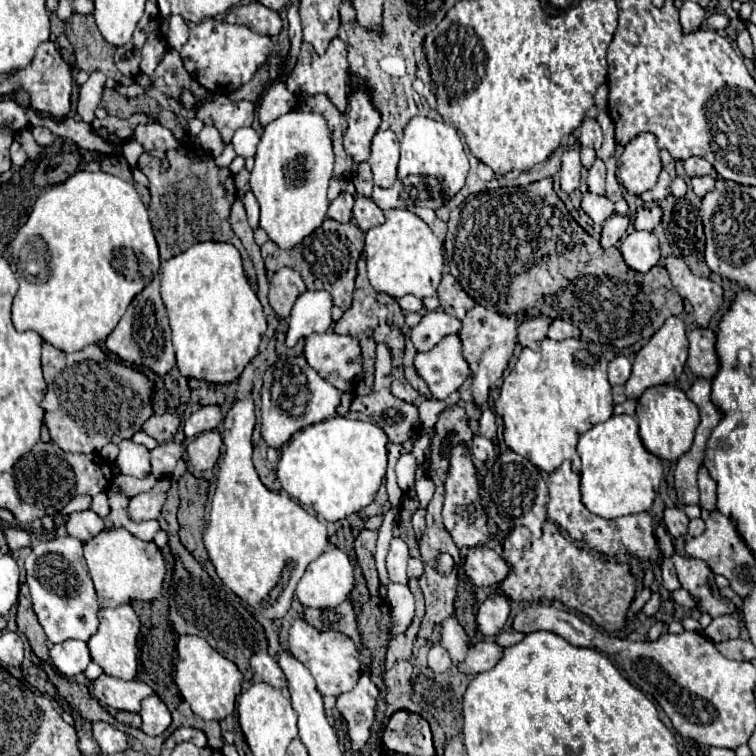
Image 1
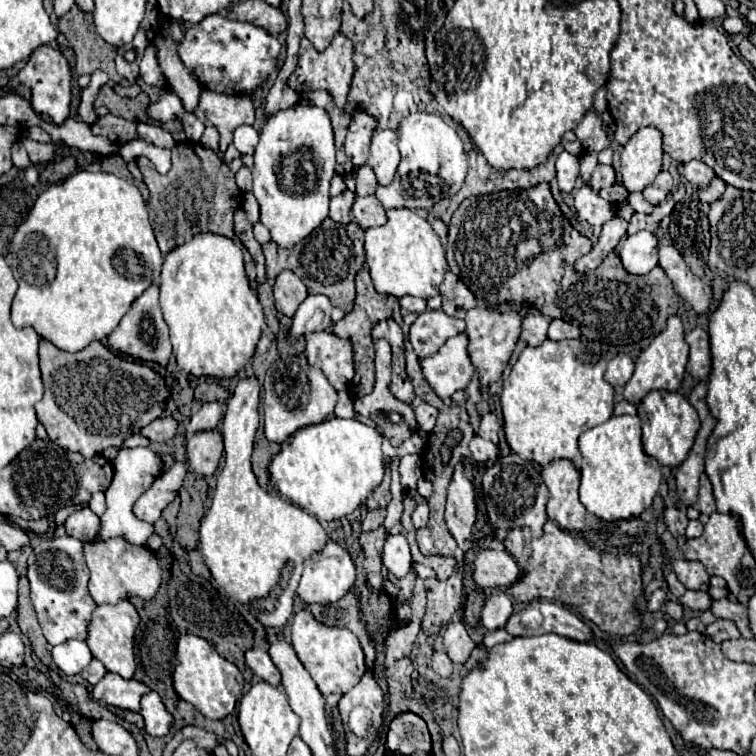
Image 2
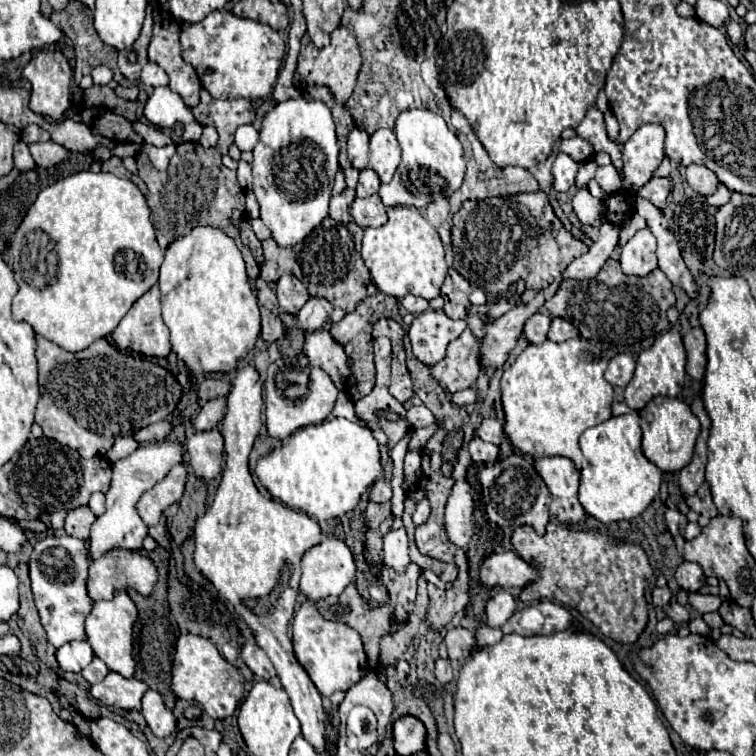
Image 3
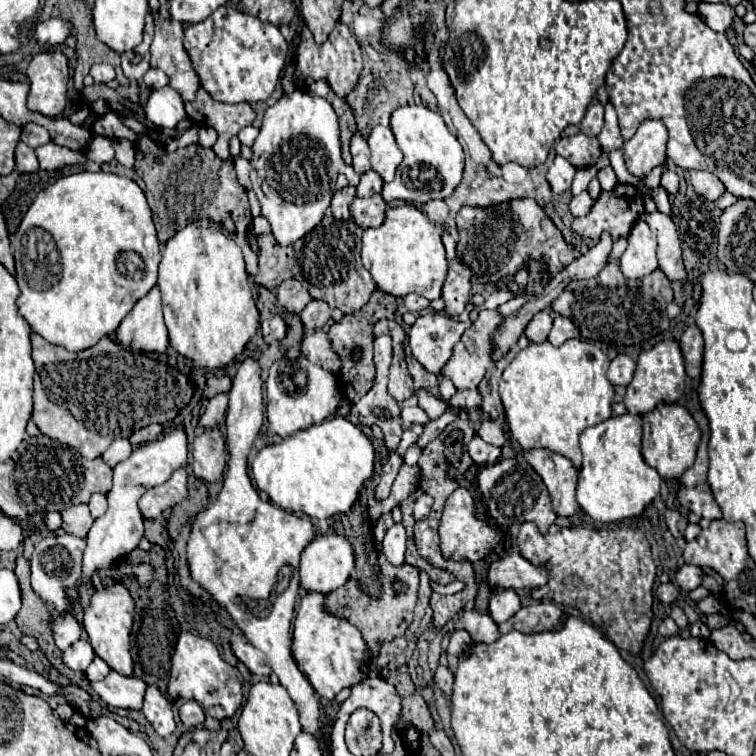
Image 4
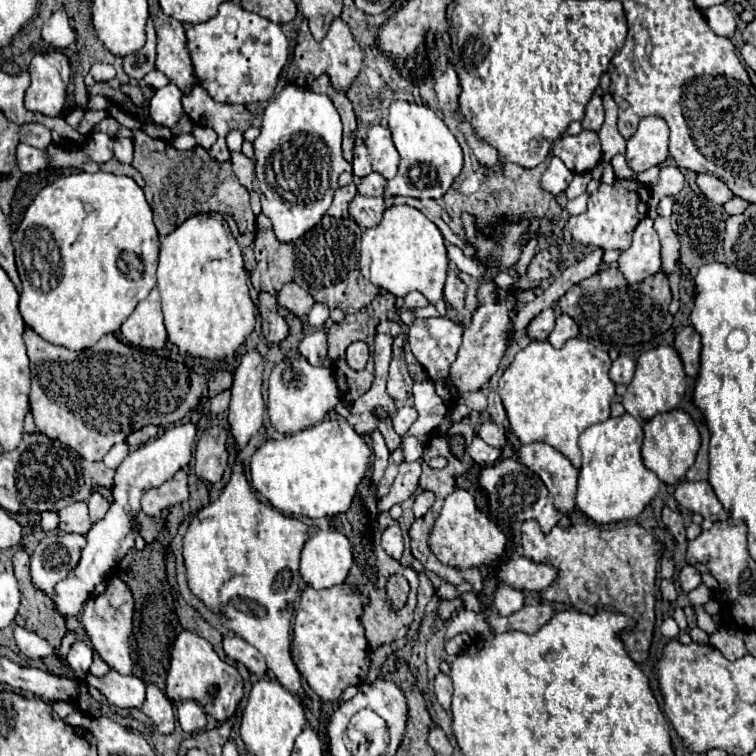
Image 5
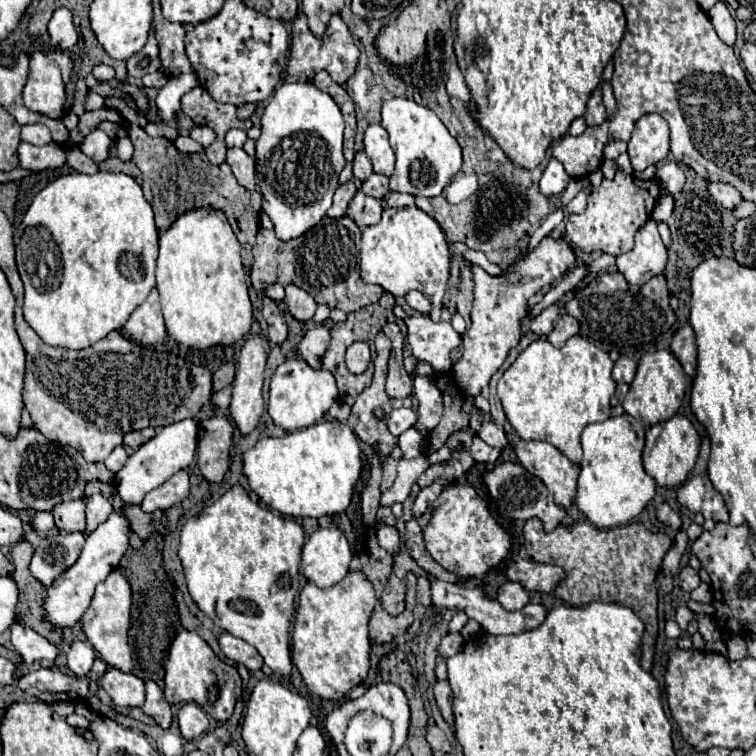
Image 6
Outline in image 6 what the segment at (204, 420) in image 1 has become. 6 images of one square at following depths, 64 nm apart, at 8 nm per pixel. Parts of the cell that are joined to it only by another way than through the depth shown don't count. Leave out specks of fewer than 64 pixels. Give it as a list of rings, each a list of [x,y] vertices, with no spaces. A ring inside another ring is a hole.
[[[222,388],[220,392],[212,394],[212,402],[216,408],[228,408],[230,406],[230,396],[232,396],[232,388]]]

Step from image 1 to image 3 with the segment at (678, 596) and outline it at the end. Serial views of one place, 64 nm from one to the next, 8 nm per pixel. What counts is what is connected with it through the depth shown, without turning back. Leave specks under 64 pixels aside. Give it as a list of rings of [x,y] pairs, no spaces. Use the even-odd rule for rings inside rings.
[[[690,592],[688,594],[688,604],[700,612],[700,614],[706,614],[706,612],[716,612],[722,604],[722,598],[720,596],[712,596],[712,594],[700,594],[700,592]]]

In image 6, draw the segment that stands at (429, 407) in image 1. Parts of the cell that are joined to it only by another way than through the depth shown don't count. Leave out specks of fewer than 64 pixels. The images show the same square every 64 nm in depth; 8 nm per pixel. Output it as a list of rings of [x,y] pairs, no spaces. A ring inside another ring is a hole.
[[[398,408],[392,412],[392,416],[388,418],[388,430],[394,436],[400,436],[402,432],[406,432],[408,428],[412,428],[416,422],[416,412],[412,408]]]

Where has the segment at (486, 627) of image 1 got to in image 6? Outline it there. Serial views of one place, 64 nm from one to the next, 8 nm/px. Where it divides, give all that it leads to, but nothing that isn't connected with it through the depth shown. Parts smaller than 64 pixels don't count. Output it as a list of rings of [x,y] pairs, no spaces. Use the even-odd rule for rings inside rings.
[[[506,582],[498,588],[496,600],[504,610],[514,612],[514,610],[522,610],[528,604],[528,592],[518,582]]]

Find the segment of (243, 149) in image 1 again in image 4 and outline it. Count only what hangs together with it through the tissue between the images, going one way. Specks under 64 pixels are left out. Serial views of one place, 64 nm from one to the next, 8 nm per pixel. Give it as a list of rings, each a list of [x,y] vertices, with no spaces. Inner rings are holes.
[[[246,126],[238,132],[238,140],[242,146],[252,146],[256,136],[258,136],[258,128],[254,128],[254,126]]]

